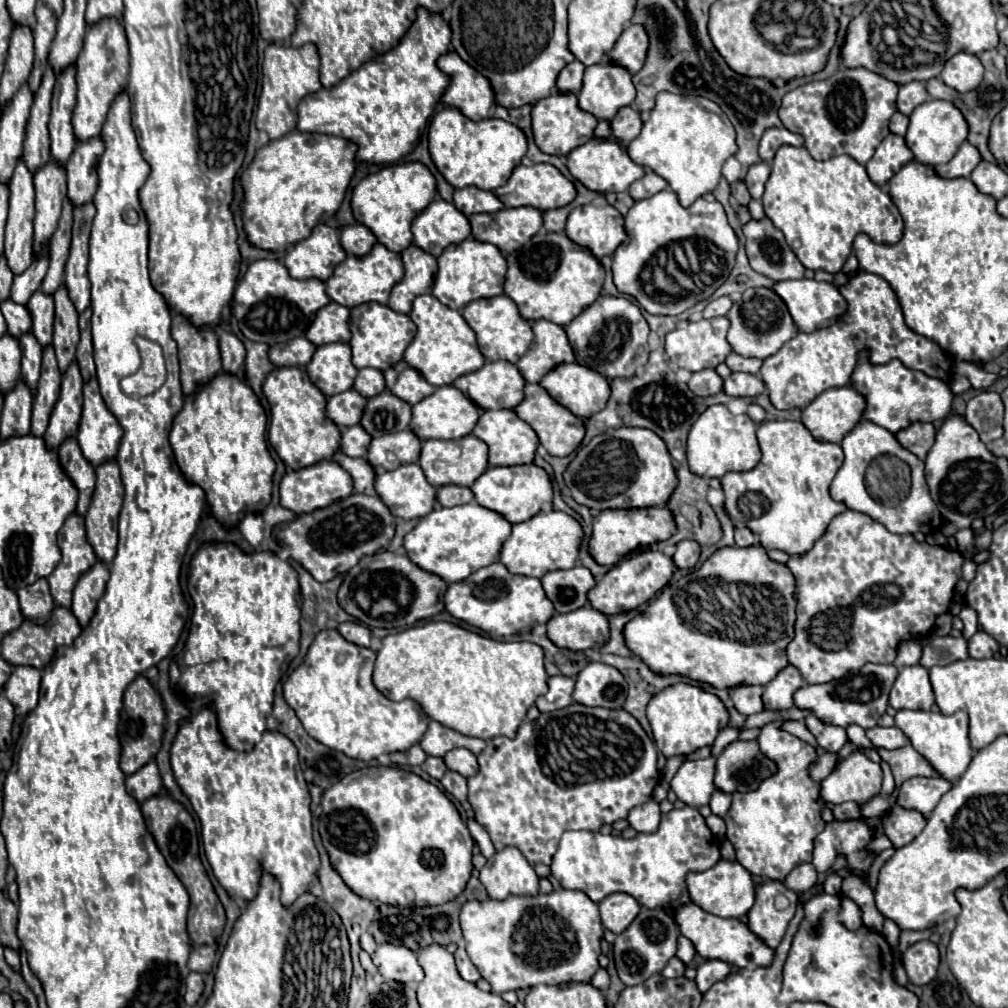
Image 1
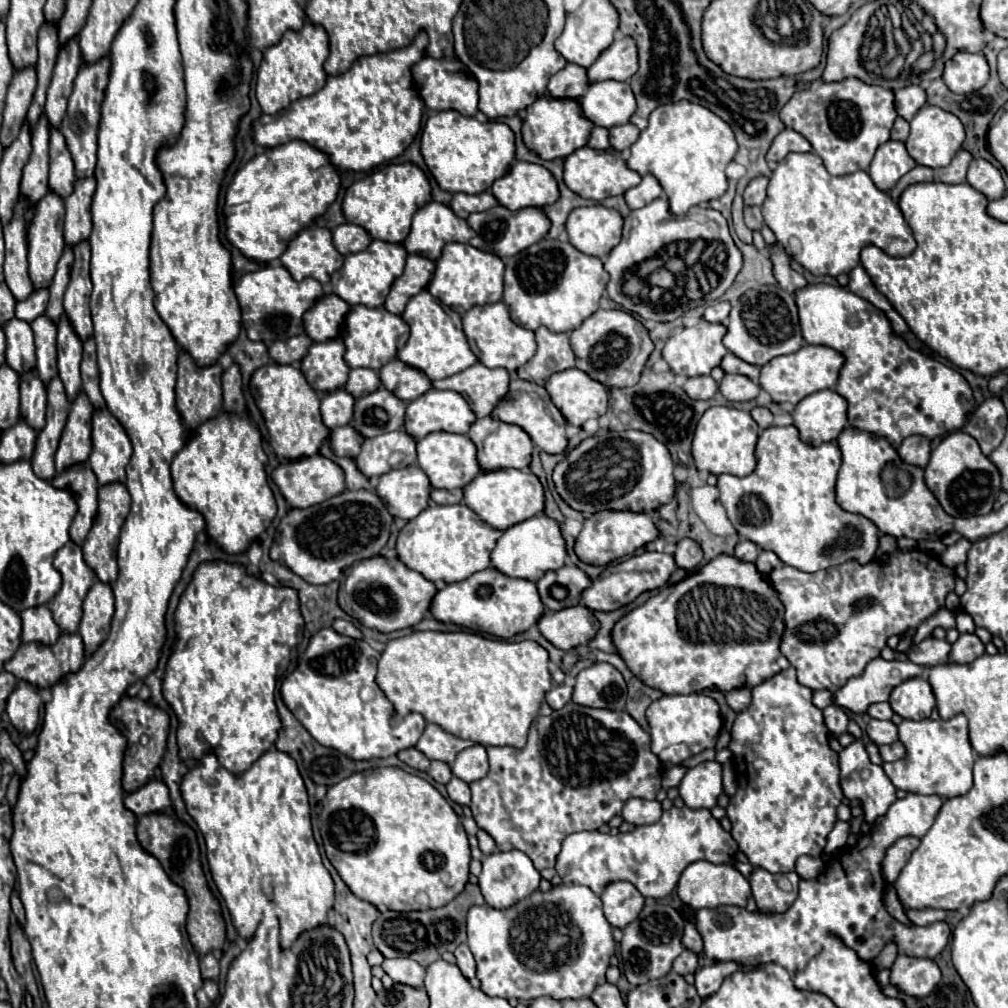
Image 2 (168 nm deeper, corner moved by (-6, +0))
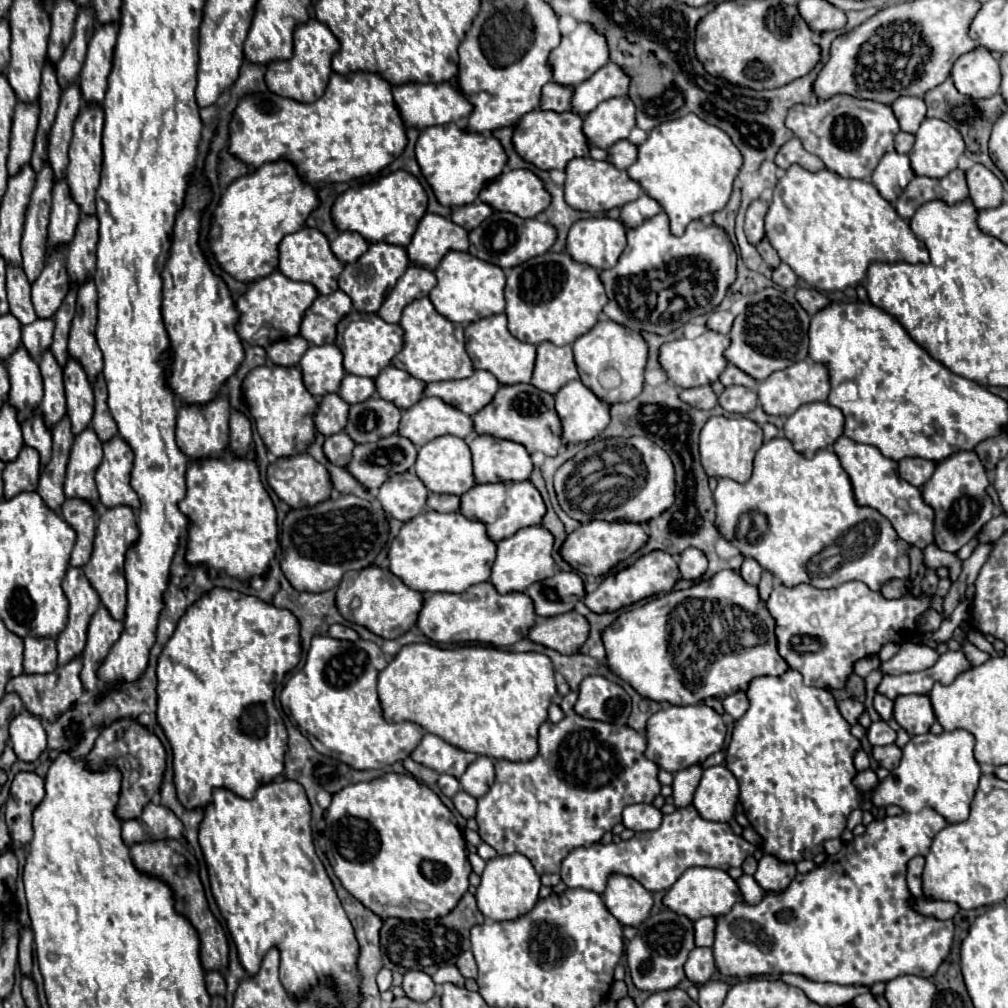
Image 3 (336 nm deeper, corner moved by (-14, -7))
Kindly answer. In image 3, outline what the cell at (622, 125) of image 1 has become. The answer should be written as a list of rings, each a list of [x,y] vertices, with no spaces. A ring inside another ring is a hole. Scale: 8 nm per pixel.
[[[620,140],[608,150],[608,162],[612,162],[616,168],[626,170],[636,162],[638,156],[638,146],[632,144],[630,140]]]

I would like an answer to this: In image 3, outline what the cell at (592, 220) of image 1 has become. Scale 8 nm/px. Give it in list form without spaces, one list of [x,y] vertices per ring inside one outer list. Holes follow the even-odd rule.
[[[612,218],[578,220],[568,234],[566,252],[598,270],[614,266],[626,248],[626,226]]]

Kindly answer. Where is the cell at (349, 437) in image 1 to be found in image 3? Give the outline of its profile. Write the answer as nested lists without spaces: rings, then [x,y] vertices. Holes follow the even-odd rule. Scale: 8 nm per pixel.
[[[338,432],[326,438],[324,454],[336,466],[346,466],[350,462],[350,454],[354,450],[354,440],[346,432]]]

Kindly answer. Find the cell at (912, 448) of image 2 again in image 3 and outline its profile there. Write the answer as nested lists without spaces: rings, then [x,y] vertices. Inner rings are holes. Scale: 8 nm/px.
[[[902,458],[898,462],[898,474],[900,478],[906,478],[906,482],[914,486],[922,486],[934,472],[936,462],[924,460],[924,458]]]

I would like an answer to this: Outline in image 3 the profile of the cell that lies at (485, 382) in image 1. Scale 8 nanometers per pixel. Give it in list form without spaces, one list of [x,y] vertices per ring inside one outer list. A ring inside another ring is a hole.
[[[476,370],[470,378],[464,378],[464,380],[432,382],[426,386],[424,394],[442,398],[446,404],[462,410],[468,416],[474,416],[486,404],[492,402],[498,388],[500,388],[500,382],[494,378],[494,374],[486,370]]]

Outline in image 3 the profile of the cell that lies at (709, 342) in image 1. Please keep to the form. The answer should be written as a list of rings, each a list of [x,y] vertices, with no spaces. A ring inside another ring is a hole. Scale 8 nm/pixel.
[[[706,330],[702,336],[688,340],[688,338],[678,338],[672,342],[662,344],[660,348],[660,364],[666,370],[670,382],[674,382],[680,388],[696,388],[704,384],[712,384],[718,380],[718,376],[726,368],[726,358],[724,350],[730,346],[730,338],[724,334],[718,334],[714,330]]]

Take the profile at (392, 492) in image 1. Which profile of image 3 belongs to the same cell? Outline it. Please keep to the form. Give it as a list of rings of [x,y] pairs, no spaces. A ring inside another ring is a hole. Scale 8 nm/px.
[[[412,470],[392,474],[378,492],[378,502],[382,504],[382,508],[400,522],[408,522],[414,516],[422,514],[426,508],[426,500],[428,488]]]

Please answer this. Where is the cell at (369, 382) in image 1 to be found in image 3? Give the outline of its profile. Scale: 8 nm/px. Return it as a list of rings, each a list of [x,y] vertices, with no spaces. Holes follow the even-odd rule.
[[[348,374],[342,380],[340,386],[340,396],[348,402],[348,404],[356,404],[356,402],[364,402],[366,398],[370,398],[376,392],[376,382],[372,378],[362,378],[362,376],[354,376]]]

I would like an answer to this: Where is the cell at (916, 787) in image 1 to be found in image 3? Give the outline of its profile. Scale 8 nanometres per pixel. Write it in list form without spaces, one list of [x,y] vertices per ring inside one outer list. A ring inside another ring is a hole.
[[[924,808],[920,812],[904,812],[900,816],[886,816],[884,820],[880,822],[872,822],[868,824],[866,828],[866,834],[862,836],[856,836],[854,842],[846,842],[844,848],[830,856],[822,866],[818,866],[816,870],[808,872],[808,874],[796,874],[794,882],[788,886],[788,890],[780,896],[776,894],[764,894],[764,900],[756,906],[750,906],[750,904],[744,904],[744,902],[738,902],[732,906],[732,910],[724,916],[720,916],[716,920],[716,938],[714,938],[714,946],[712,946],[712,952],[714,952],[714,960],[716,960],[716,966],[718,970],[724,974],[724,976],[760,976],[760,974],[770,974],[770,976],[778,976],[778,974],[784,974],[784,972],[790,972],[790,974],[800,974],[812,982],[834,982],[834,984],[866,984],[866,986],[872,986],[876,982],[890,982],[898,976],[904,976],[904,974],[916,974],[916,976],[924,976],[924,978],[930,978],[938,966],[944,962],[944,958],[950,954],[950,946],[952,946],[952,938],[954,938],[954,924],[952,920],[934,920],[934,918],[926,918],[926,916],[920,916],[912,910],[910,906],[910,892],[906,890],[906,862],[918,854],[926,856],[928,850],[930,850],[930,842],[934,840],[934,834],[938,834],[942,828],[946,828],[948,822],[932,808]]]

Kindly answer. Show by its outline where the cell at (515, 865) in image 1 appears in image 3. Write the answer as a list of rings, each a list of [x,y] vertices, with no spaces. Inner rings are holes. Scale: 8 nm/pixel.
[[[510,854],[510,856],[496,856],[486,862],[486,870],[482,872],[482,882],[476,890],[478,908],[490,920],[514,920],[534,908],[538,902],[540,890],[540,876],[536,874],[532,862],[524,854]]]

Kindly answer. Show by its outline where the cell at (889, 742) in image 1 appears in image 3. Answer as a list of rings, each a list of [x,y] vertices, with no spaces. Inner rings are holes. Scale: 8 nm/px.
[[[876,720],[870,724],[868,728],[868,740],[872,746],[886,746],[886,744],[894,744],[896,742],[896,732],[894,728],[884,722],[884,720]]]

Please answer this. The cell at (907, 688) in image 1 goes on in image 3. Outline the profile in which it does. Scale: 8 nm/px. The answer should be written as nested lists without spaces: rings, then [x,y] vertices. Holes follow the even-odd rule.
[[[926,694],[898,696],[894,700],[894,720],[910,734],[926,734],[936,722],[932,702]]]

